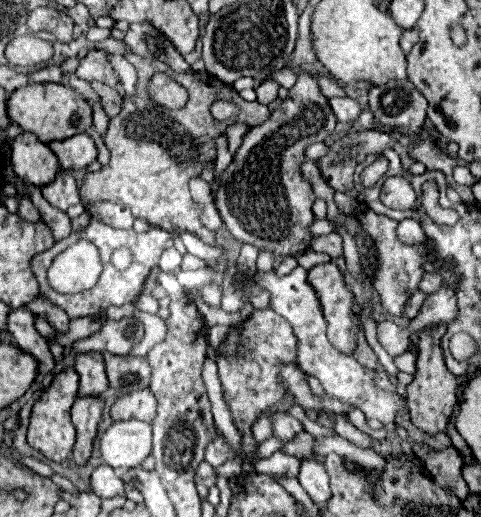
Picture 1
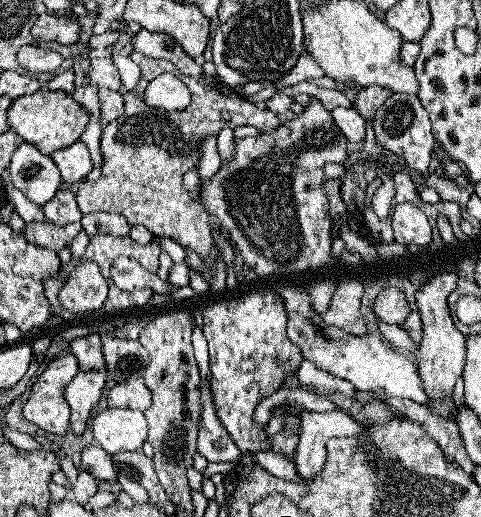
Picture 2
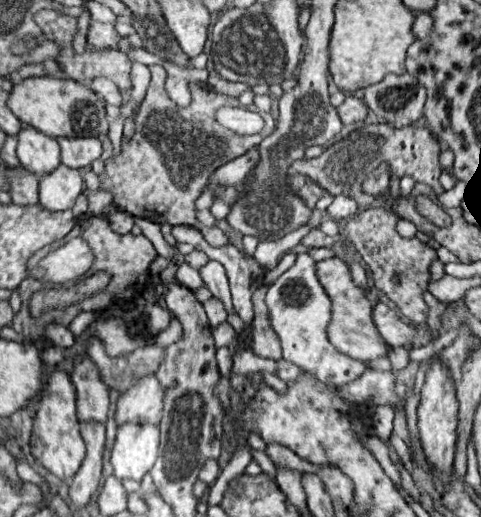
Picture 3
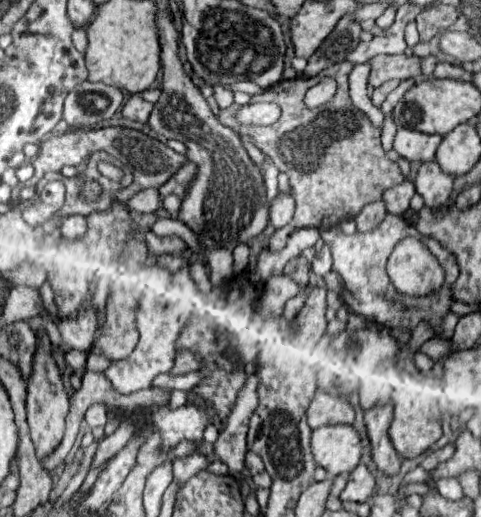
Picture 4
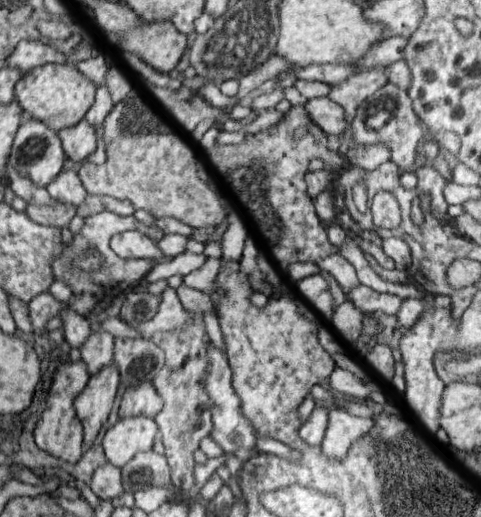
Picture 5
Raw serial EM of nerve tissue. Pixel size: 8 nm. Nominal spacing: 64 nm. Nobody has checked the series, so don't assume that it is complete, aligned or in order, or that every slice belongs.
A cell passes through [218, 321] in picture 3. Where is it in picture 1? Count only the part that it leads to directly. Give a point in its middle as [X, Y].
[212, 294]

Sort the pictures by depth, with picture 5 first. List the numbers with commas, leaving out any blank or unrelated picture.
5, 2, 1, 4, 3

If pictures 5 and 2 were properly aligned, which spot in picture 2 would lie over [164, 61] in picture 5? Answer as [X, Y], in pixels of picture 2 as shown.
[191, 48]

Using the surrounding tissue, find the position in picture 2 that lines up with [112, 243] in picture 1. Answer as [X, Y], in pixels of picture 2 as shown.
[113, 258]

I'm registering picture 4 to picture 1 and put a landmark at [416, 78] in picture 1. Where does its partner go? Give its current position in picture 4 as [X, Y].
[74, 83]

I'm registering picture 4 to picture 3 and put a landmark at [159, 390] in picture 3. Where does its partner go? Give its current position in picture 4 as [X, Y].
[310, 399]

